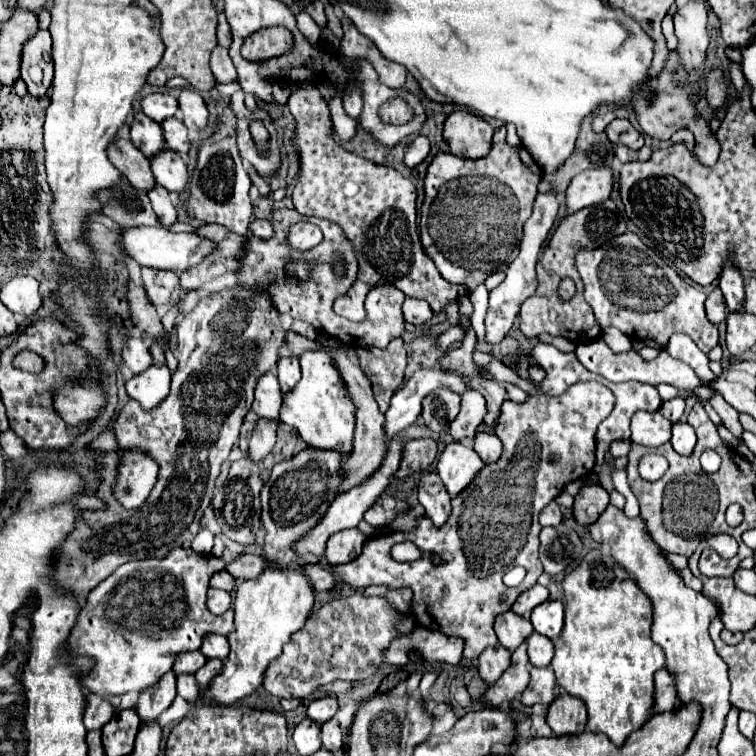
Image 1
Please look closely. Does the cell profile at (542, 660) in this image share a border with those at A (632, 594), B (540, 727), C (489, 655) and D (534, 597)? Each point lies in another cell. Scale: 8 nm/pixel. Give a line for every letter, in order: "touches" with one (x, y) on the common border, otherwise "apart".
A: touches (553, 652)
B: apart
C: apart
D: apart

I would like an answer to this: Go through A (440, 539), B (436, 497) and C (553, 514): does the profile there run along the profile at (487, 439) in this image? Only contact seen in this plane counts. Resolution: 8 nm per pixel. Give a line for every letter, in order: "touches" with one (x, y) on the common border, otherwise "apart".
A: touches (501, 449)
B: apart
C: apart

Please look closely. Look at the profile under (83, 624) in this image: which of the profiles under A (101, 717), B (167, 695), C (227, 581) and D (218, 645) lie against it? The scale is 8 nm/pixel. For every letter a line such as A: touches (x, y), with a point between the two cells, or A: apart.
A: touches (96, 694)
B: touches (158, 680)
C: touches (213, 575)
D: touches (210, 632)

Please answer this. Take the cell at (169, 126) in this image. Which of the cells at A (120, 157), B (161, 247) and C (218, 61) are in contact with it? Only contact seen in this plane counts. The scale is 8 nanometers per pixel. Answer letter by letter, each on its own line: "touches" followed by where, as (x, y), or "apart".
A: apart
B: apart
C: apart

